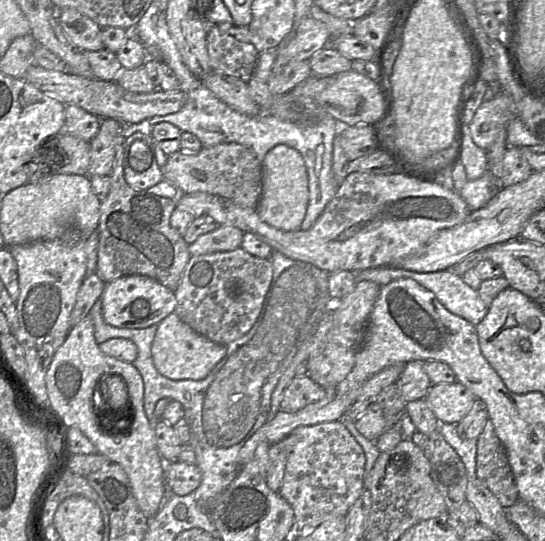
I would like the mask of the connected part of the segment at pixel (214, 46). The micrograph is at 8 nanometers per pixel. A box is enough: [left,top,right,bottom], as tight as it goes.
[207,27,259,80]

